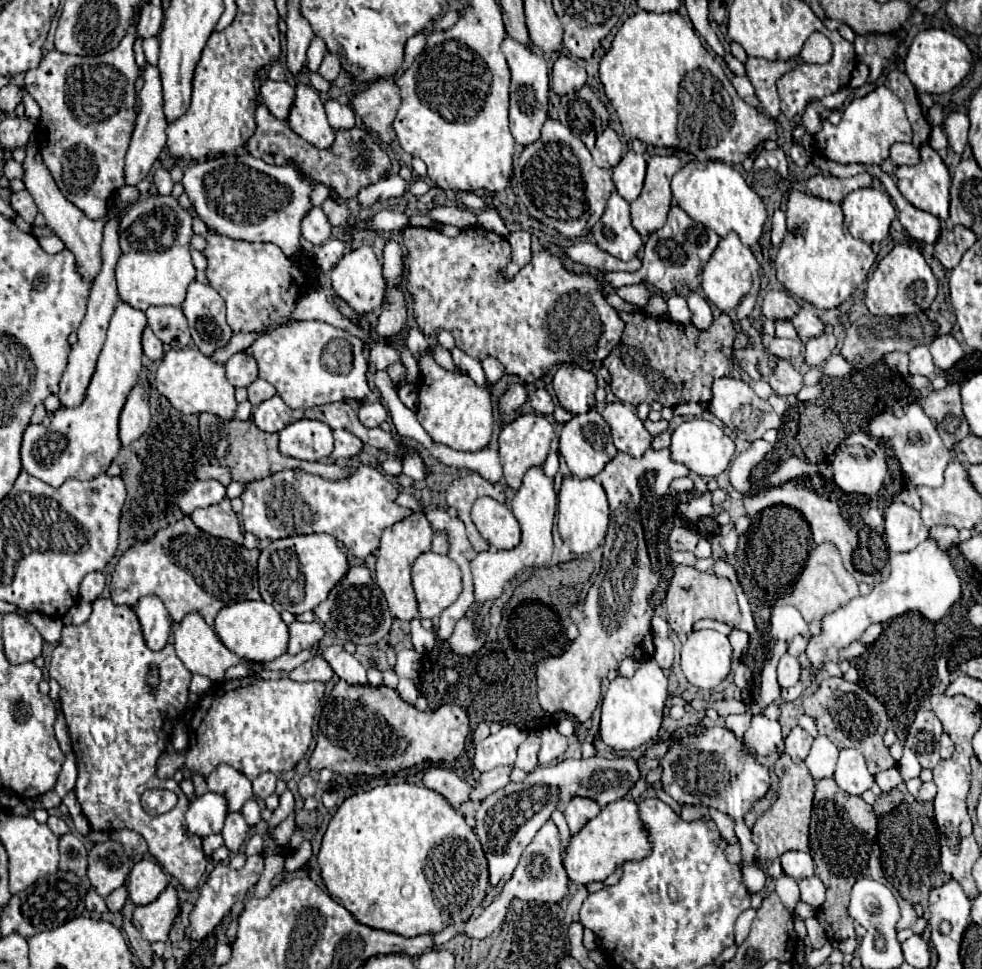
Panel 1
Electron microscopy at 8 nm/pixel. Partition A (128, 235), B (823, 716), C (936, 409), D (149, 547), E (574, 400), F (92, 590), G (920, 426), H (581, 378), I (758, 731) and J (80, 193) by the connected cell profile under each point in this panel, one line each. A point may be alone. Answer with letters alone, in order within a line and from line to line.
A
B
C
D
E H
F
G
I
J

